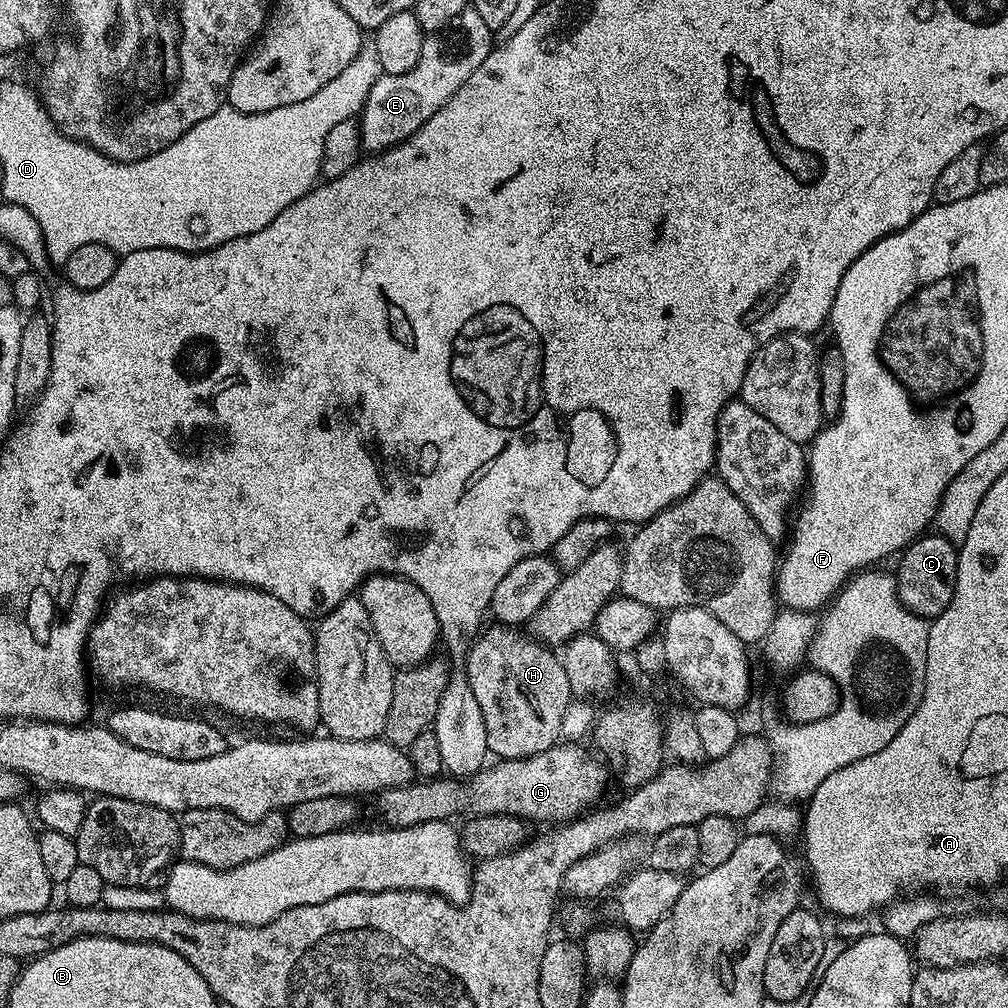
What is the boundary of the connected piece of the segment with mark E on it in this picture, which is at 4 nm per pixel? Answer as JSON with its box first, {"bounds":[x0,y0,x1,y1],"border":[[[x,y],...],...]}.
{"bounds":[358,6,494,154],"border":[[[471,6],[464,8],[458,21],[460,33],[456,36],[456,44],[443,44],[441,37],[428,34],[424,37],[422,54],[418,62],[406,74],[382,75],[364,103],[364,110],[358,117],[360,126],[360,143],[368,154],[385,152],[406,138],[410,138],[421,128],[454,94],[458,94],[458,86],[486,62],[494,47],[494,32],[482,22],[478,10]]]}

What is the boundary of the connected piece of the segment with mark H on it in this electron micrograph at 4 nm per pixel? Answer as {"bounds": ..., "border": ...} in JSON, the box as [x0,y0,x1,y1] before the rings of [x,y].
{"bounds":[466,622,574,760],"border":[[[499,622],[493,625],[493,628],[485,627],[482,634],[472,641],[466,657],[466,675],[470,690],[474,690],[474,698],[478,698],[478,707],[482,710],[489,753],[496,758],[518,760],[522,756],[544,752],[557,744],[561,739],[562,718],[574,697],[570,681],[566,679],[563,659],[557,653],[555,656],[551,647],[532,639],[531,635],[519,636],[515,627]]]}

